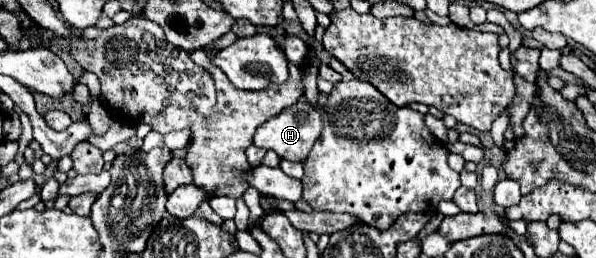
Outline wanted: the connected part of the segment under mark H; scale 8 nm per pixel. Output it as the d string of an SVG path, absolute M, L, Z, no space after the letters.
M320 92L318 94L318 104L310 104L306 98L300 98L296 104L284 108L278 116L272 120L266 120L256 128L254 134L254 144L264 150L274 150L280 158L292 160L292 162L304 162L306 156L310 154L314 142L320 138L320 132L324 128L324 116L326 116L326 104L328 104L328 94Z

